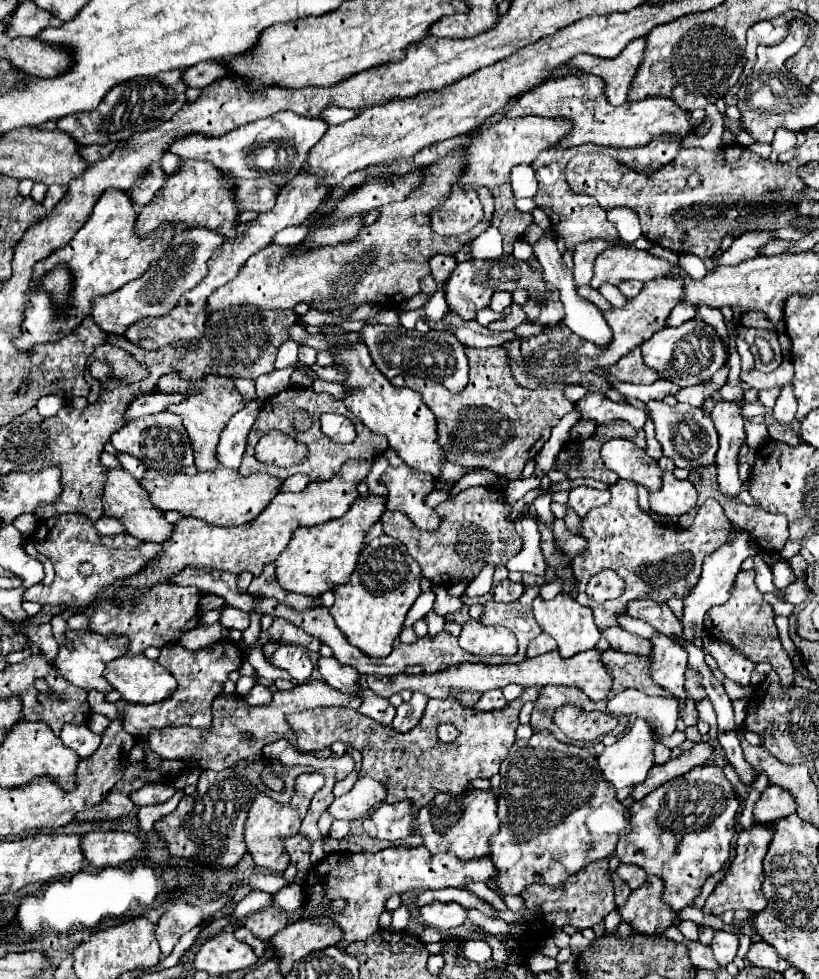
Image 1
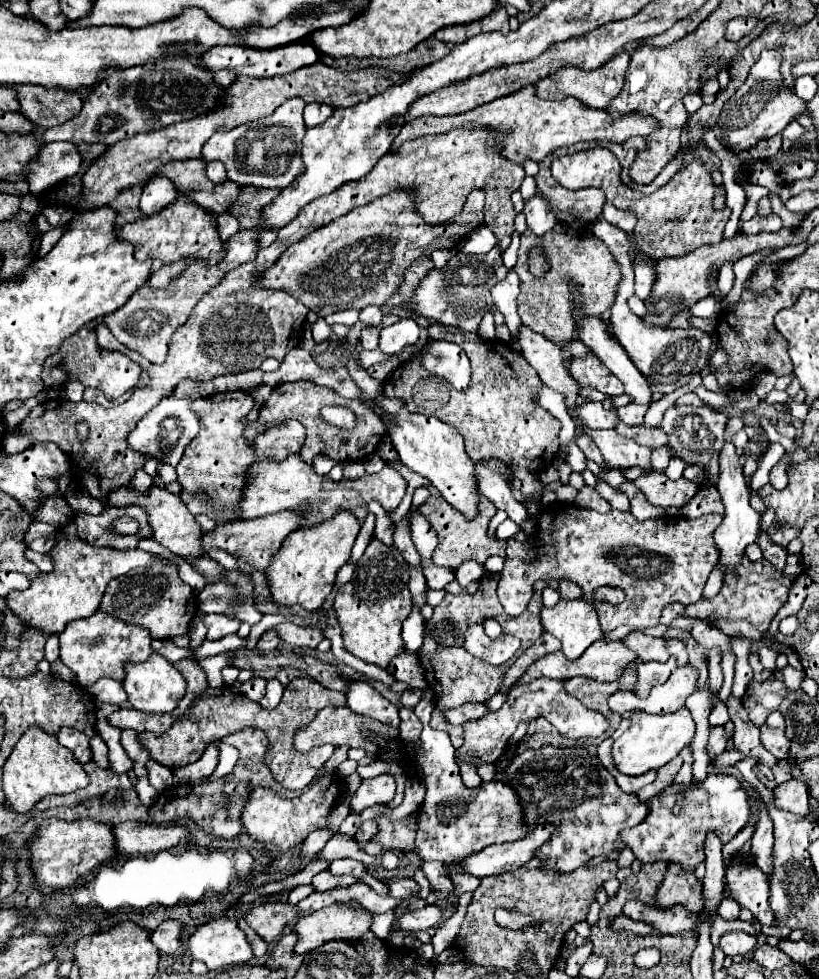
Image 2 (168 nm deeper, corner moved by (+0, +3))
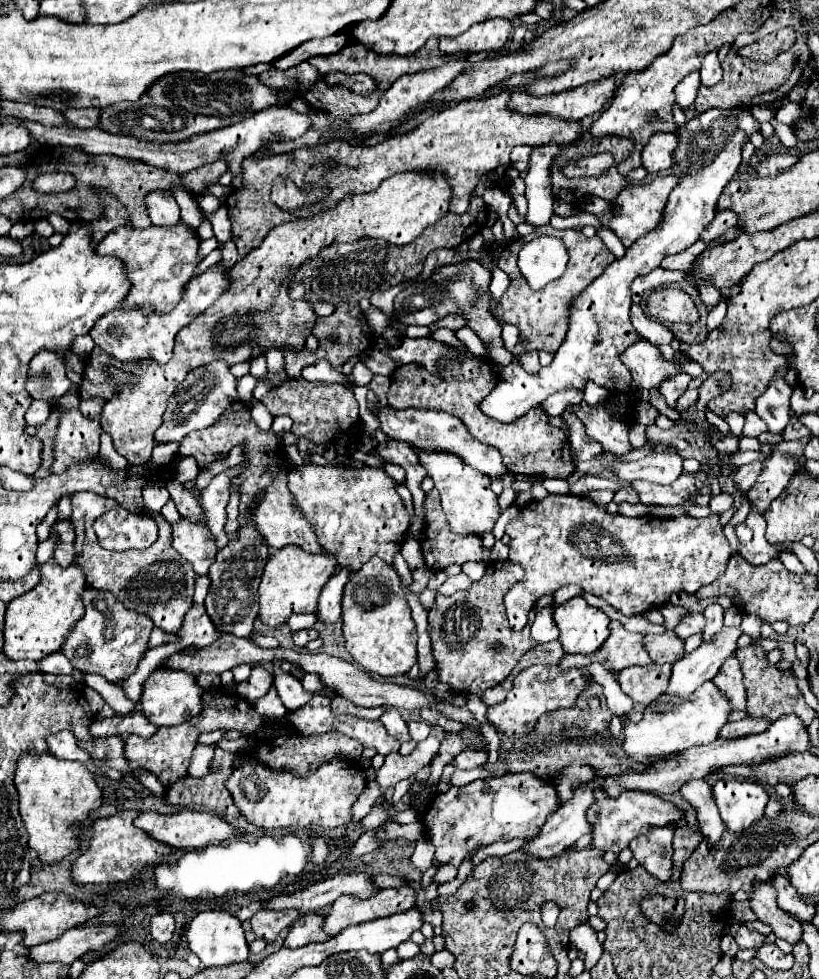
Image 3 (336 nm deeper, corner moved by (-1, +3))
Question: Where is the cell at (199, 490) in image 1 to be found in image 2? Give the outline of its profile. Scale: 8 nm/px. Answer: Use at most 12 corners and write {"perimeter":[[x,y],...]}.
{"perimeter":[[299,455],[251,465],[233,513],[241,519],[297,509],[303,527],[367,501],[401,503],[407,481],[385,465],[357,481],[317,475]]}

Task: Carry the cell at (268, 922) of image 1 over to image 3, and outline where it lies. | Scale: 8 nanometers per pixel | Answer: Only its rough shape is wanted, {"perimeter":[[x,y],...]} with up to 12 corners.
{"perimeter":[[258,911],[252,931],[272,943],[298,911]]}

